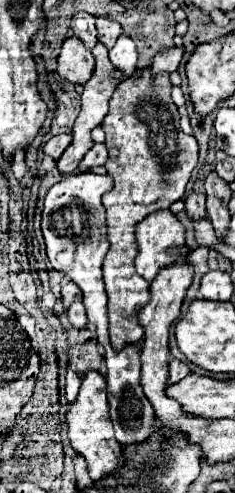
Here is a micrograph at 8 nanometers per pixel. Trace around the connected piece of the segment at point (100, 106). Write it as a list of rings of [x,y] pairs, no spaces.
[[[98,43],[94,49],[92,49],[92,55],[96,59],[96,69],[94,69],[94,75],[90,81],[84,83],[84,93],[82,93],[82,109],[80,109],[80,115],[74,123],[74,129],[72,129],[72,143],[70,147],[64,151],[64,155],[58,159],[56,163],[56,169],[62,173],[62,175],[70,175],[78,169],[80,165],[80,159],[84,159],[84,155],[90,151],[90,147],[94,145],[92,137],[90,137],[90,131],[102,123],[104,115],[108,113],[108,101],[114,93],[114,89],[118,87],[118,83],[122,81],[122,75],[120,71],[116,71],[108,59],[108,49],[102,47],[102,43]]]

